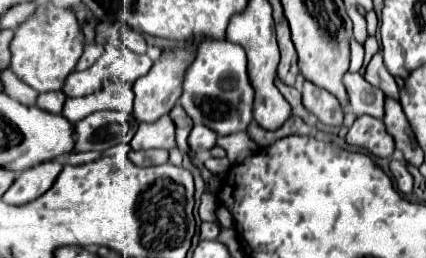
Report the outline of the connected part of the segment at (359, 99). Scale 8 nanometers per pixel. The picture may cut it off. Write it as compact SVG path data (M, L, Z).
M346 72L344 74L344 86L348 92L348 104L352 106L352 112L356 116L368 114L374 118L384 116L384 92L370 86L360 74Z

